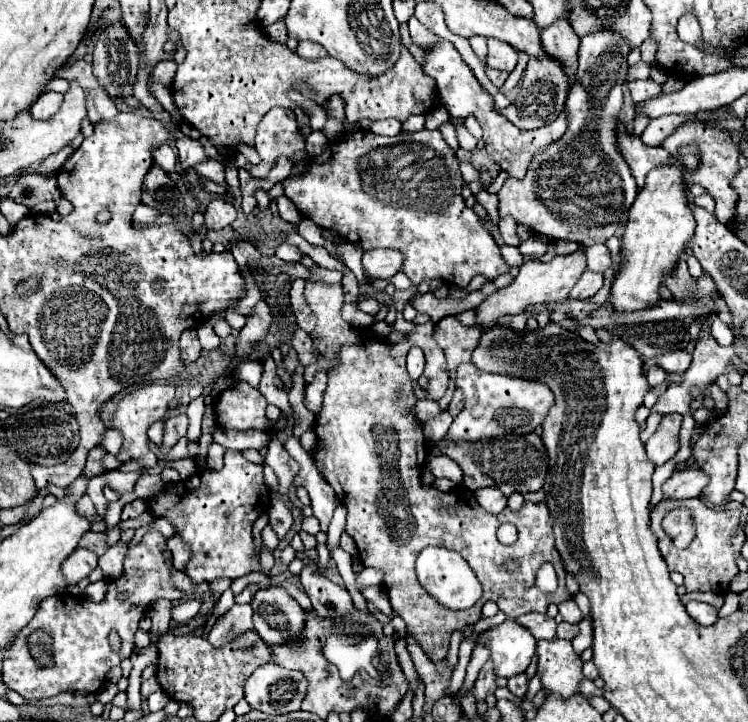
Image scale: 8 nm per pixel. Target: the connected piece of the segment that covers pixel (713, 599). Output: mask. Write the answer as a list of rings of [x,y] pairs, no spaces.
[[[692,592],[686,593],[681,596],[682,603],[686,605],[690,600],[697,600],[713,605],[715,608],[720,609],[724,603],[722,595],[713,592]]]

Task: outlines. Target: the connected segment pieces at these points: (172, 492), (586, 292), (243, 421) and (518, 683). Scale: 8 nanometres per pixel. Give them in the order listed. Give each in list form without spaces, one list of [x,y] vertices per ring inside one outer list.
[[[227,451],[227,463],[221,471],[205,469],[187,481],[167,485],[149,499],[149,511],[155,517],[169,519],[175,533],[191,547],[191,561],[185,569],[185,575],[191,581],[203,583],[217,577],[235,579],[232,591],[238,595],[250,583],[257,583],[262,588],[271,585],[267,575],[253,572],[259,571],[259,563],[255,559],[255,543],[251,535],[255,519],[269,509],[269,501],[271,489],[263,481],[263,467],[249,463],[241,451]]]
[[[583,273],[577,285],[571,291],[571,299],[589,299],[593,297],[599,289],[603,287],[601,283],[601,273]]]
[[[239,383],[233,389],[227,389],[217,405],[217,423],[223,429],[269,429],[271,421],[265,417],[267,401],[253,389],[249,383]]]
[[[525,673],[515,675],[515,677],[509,677],[509,683],[507,683],[507,687],[511,689],[511,693],[513,693],[515,697],[519,697],[519,699],[525,697],[527,685],[529,685],[529,679],[527,679]]]

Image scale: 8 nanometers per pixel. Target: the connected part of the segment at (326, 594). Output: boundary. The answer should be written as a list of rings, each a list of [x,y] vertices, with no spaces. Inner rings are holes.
[[[309,563],[303,571],[301,571],[301,585],[305,589],[305,593],[309,595],[313,609],[319,615],[339,615],[339,613],[347,613],[353,611],[353,601],[347,593],[345,587],[331,583],[329,579],[325,579],[323,575],[317,573],[317,565]]]

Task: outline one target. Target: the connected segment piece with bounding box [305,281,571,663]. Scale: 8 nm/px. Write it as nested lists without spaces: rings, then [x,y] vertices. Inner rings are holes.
[[[309,281],[305,284],[305,297],[309,307],[313,309],[317,317],[317,327],[311,333],[311,339],[325,359],[339,359],[341,365],[337,369],[327,371],[329,383],[323,395],[323,409],[315,417],[315,433],[317,433],[317,465],[325,475],[325,481],[335,489],[339,501],[349,509],[345,533],[349,533],[355,539],[355,545],[359,549],[359,557],[365,567],[375,567],[385,573],[385,591],[389,595],[393,613],[403,617],[407,623],[409,633],[417,639],[417,643],[423,647],[423,651],[431,657],[431,661],[441,661],[447,655],[449,637],[453,631],[475,625],[481,619],[481,607],[487,601],[495,601],[499,609],[509,617],[519,617],[523,613],[547,613],[547,607],[551,603],[559,605],[567,599],[571,599],[569,589],[565,587],[565,571],[561,569],[561,555],[555,547],[553,537],[553,517],[549,513],[549,507],[545,501],[541,503],[529,503],[525,501],[519,511],[511,511],[505,507],[501,513],[493,515],[487,513],[475,499],[473,491],[467,487],[455,489],[455,491],[439,491],[435,487],[425,487],[419,479],[421,471],[424,471],[428,456],[427,443],[421,429],[421,423],[417,417],[409,415],[407,409],[415,405],[413,385],[405,369],[405,357],[407,351],[399,349],[399,345],[387,347],[387,343],[369,343],[369,339],[363,337],[361,329],[349,327],[341,317],[343,307],[343,289],[341,283],[327,285],[327,283]],[[501,523],[513,523],[519,531],[519,539],[513,545],[501,545],[497,541],[497,529]],[[427,545],[441,545],[447,549],[453,549],[465,557],[465,561],[471,565],[471,569],[477,573],[477,579],[483,585],[483,597],[471,607],[463,611],[453,611],[447,607],[441,607],[439,601],[429,597],[427,591],[417,581],[415,573],[415,561],[421,549]],[[507,559],[515,559],[519,567],[515,571],[505,571],[503,563]],[[543,563],[551,563],[559,577],[559,587],[553,593],[543,593],[535,585],[537,569]]]

